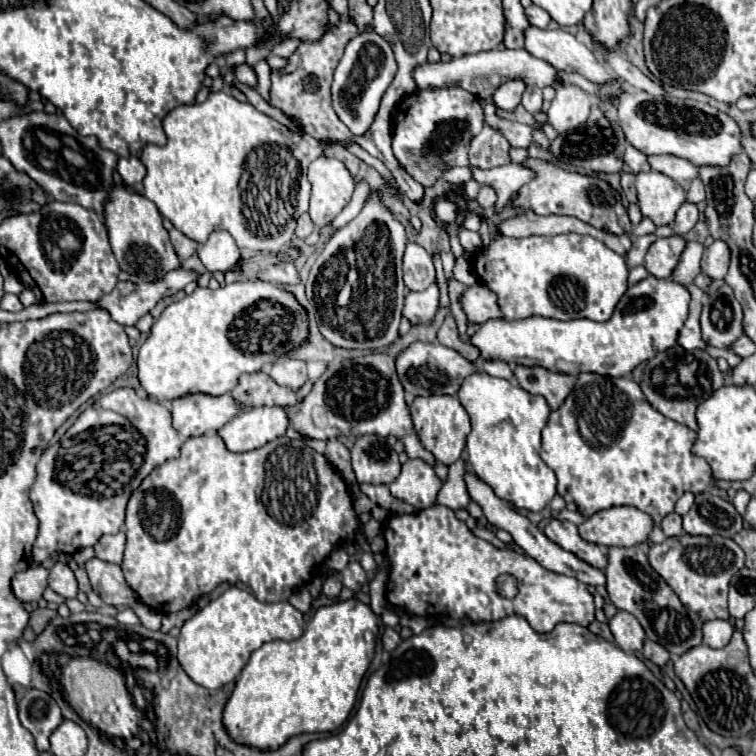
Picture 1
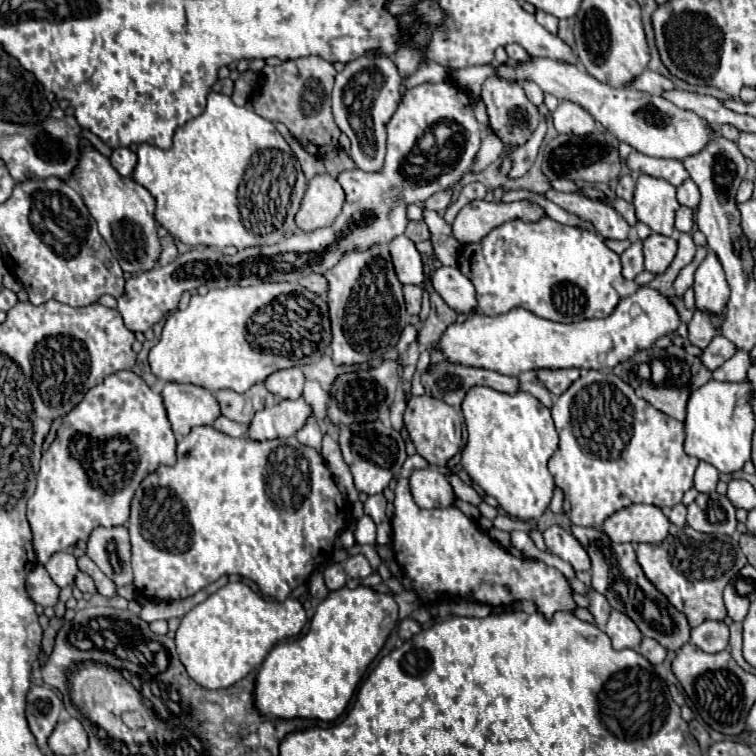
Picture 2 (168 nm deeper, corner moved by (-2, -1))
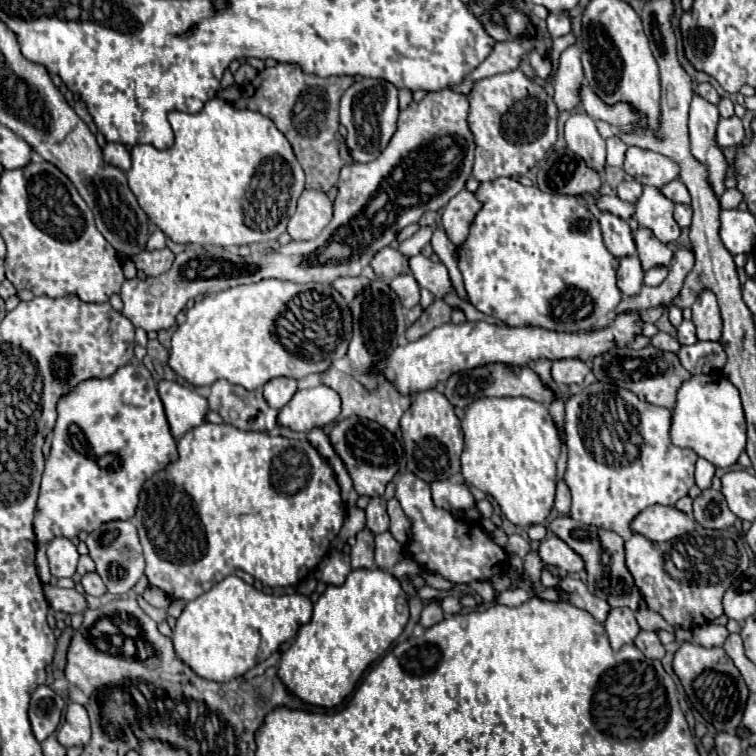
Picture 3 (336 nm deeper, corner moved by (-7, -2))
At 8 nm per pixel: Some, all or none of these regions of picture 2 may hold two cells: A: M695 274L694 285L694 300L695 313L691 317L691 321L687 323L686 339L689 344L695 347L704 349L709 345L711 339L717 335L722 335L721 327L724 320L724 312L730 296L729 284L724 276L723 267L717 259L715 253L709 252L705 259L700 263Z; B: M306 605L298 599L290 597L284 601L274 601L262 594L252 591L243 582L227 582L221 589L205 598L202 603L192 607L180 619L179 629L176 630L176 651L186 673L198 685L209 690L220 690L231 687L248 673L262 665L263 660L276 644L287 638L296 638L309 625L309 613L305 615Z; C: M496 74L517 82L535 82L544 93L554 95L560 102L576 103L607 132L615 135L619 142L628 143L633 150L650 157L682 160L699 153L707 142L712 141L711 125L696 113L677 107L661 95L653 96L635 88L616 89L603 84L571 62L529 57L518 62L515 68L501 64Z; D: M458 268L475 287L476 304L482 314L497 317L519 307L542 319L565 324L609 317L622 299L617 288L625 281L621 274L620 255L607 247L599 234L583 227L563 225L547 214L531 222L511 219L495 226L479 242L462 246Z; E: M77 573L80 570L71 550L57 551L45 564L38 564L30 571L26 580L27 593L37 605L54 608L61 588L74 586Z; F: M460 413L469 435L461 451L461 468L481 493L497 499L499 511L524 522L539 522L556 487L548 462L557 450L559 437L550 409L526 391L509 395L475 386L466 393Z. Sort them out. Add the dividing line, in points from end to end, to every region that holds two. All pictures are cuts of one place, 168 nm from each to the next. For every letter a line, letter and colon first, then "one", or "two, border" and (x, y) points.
A: two, border (697, 311), (709, 312), (712, 315), (723, 314)
B: one
C: one
D: one
E: two, border (44, 564), (44, 569), (60, 588)
F: one

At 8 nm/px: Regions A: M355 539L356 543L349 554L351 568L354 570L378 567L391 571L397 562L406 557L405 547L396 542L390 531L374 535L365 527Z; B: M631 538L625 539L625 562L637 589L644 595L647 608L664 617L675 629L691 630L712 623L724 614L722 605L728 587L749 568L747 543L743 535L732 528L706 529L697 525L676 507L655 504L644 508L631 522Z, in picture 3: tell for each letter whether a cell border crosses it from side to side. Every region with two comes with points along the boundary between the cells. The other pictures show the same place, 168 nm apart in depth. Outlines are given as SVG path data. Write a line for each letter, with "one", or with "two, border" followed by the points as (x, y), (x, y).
A: two, border (375, 535), (373, 537), (373, 560), (376, 566)
B: two, border (697, 526), (681, 536), (663, 542), (651, 541), (640, 533), (634, 532), (632, 534)

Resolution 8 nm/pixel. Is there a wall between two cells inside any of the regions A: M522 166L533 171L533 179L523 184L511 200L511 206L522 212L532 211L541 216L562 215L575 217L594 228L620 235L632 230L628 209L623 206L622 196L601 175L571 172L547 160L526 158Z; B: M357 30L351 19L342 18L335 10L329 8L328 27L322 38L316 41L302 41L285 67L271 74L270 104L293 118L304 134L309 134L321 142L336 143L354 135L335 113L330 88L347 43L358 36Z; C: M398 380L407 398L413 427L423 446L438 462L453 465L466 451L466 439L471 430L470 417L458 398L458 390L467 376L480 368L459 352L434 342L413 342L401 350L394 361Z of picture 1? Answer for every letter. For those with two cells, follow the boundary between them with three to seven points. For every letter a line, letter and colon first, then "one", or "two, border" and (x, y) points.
A: one
B: one
C: two, border (457, 395), (440, 393), (425, 396), (416, 395), (410, 398)

